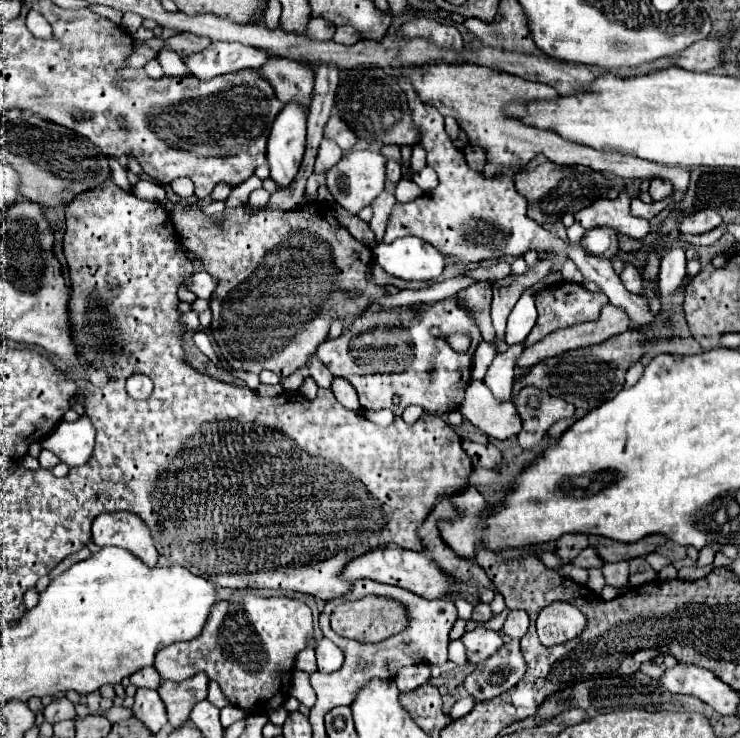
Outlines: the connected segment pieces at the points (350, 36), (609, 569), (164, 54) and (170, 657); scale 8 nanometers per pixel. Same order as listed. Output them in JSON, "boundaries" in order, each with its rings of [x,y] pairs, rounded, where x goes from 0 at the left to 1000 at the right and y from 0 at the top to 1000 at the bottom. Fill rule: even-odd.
{"boundaries":[[[[470,34],[455,37],[450,49],[450,56],[458,60],[480,60],[486,54],[484,43]]],[[[838,759],[838,762],[827,762],[827,764],[816,764],[814,767],[816,783],[822,794],[846,794],[849,789],[849,762]]],[[[219,68],[214,73],[214,84],[216,84],[224,103],[246,103],[246,100],[251,103],[251,100],[257,100],[257,95],[249,89],[249,84],[232,68]]],[[[327,802],[316,810],[305,810],[289,821],[284,829],[284,837],[273,854],[273,859],[257,870],[241,870],[232,875],[219,878],[211,886],[211,908],[222,921],[249,921],[262,916],[265,911],[278,911],[284,921],[292,921],[305,940],[305,946],[327,959],[335,967],[365,967],[368,962],[378,959],[384,949],[392,943],[392,921],[397,908],[397,892],[405,881],[416,875],[416,870],[424,864],[422,851],[422,829],[419,824],[397,810],[384,808],[368,808],[354,810],[338,802]]]]}

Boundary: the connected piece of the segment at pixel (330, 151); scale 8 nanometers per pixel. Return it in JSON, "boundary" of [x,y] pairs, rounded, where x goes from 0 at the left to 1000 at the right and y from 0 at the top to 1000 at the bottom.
{"boundary":[[[435,190],[432,195],[432,203],[430,203],[430,211],[427,211],[427,225],[424,225],[424,233],[441,233],[446,230],[451,222],[457,222],[462,214],[462,203],[457,201],[454,192],[446,192],[446,190]]]}

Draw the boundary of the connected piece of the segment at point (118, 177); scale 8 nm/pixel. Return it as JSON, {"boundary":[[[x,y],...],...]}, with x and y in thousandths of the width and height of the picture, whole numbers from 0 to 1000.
{"boundary":[[[143,211],[143,217],[146,217],[146,222],[149,222],[151,247],[154,247],[159,255],[165,255],[165,257],[178,257],[176,247],[173,247],[173,241],[170,241],[170,228],[159,220],[159,214],[154,214],[154,211]]]}

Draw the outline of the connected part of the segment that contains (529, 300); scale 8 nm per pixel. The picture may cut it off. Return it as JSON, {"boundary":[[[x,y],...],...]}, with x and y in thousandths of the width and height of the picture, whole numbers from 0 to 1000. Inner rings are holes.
{"boundary":[[[746,366],[738,377],[727,379],[722,388],[711,390],[703,401],[703,407],[697,409],[695,420],[686,428],[686,444],[684,444],[684,466],[697,466],[711,461],[714,450],[719,447],[722,436],[724,436],[724,404],[743,388],[749,388],[751,382],[759,379],[759,369],[757,366]]]}

